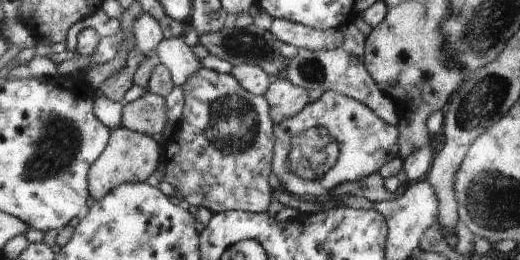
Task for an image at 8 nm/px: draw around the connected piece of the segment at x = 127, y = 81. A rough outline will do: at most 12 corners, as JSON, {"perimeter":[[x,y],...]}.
{"perimeter":[[133,46],[125,66],[100,84],[101,96],[123,102],[133,74],[155,52],[139,54]]}

